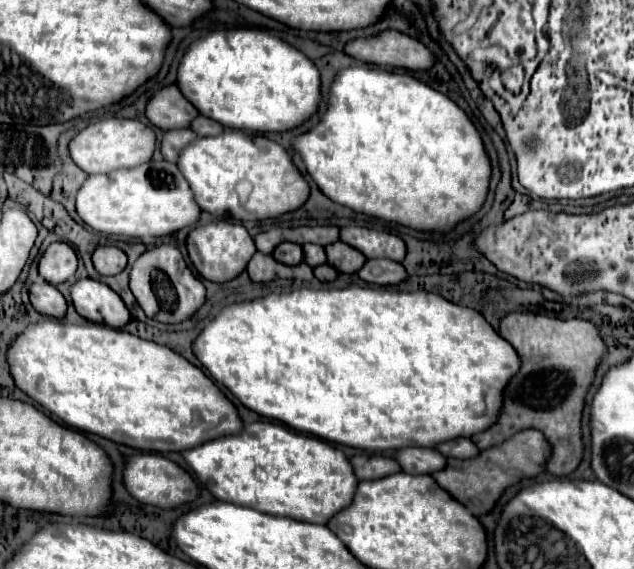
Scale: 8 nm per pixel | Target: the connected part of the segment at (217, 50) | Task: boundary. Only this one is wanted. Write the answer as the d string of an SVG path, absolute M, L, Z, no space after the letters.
M215 29L193 41L177 67L177 87L201 115L245 131L287 131L301 125L317 109L319 83L317 67L301 51L261 29Z

